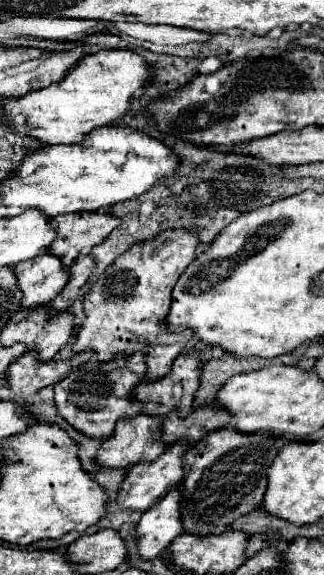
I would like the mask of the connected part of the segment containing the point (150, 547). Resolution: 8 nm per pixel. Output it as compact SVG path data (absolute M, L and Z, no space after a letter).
M171 489L159 503L153 505L137 525L139 555L143 559L161 557L175 537L183 535L181 521L181 489Z

